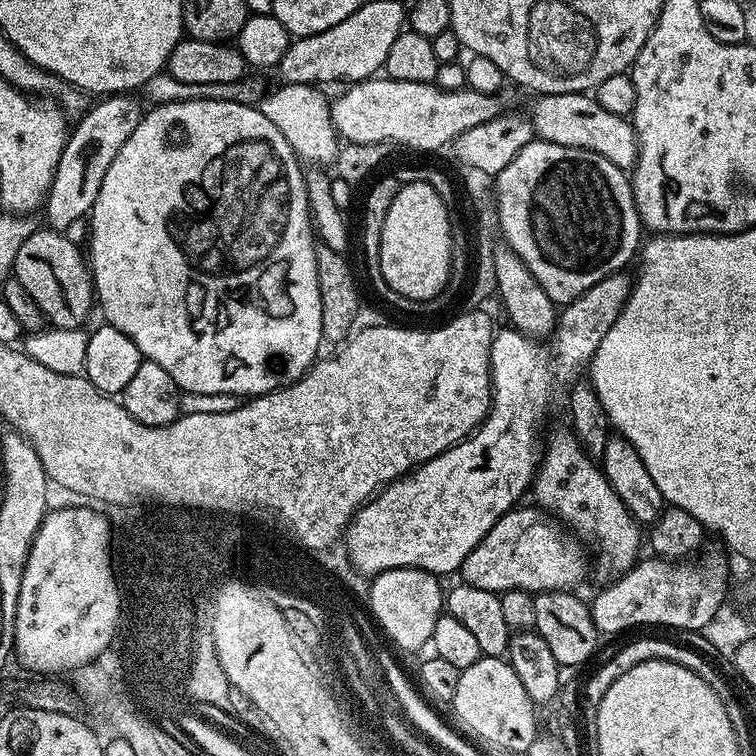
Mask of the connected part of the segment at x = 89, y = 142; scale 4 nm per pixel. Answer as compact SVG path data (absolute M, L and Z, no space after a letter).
M132 94L105 95L97 99L100 101L77 124L75 121L52 175L48 199L42 205L42 212L48 215L47 227L68 230L71 224L91 213L98 190L102 190L102 178L106 178L106 170L110 170L110 162L118 158L118 150L126 146L126 138L134 134L134 126L140 121L142 107L134 97Z

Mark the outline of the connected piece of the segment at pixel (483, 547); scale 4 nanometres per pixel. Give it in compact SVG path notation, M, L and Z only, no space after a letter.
M517 506L502 517L501 520L496 521L496 525L489 530L486 534L486 538L482 538L482 542L478 542L478 546L474 546L474 550L466 556L466 562L462 562L462 566L460 567L460 571L458 573L459 579L470 586L478 586L478 590L490 590L491 592L495 592L497 594L503 594L505 592L509 592L510 590L518 590L519 588L523 592L530 592L533 594L537 592L567 592L569 590L579 589L579 584L583 582L584 575L588 572L588 564L590 568L590 560L587 560L587 558L580 553L579 546L581 547L581 545L574 539L573 533L569 531L569 529L565 527L561 521L557 520L555 516L541 510L539 507L524 507L525 506Z

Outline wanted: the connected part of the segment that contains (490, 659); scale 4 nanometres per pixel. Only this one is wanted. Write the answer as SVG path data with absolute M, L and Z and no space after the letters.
M481 656L478 662L461 668L450 708L451 711L456 711L461 729L469 728L464 730L471 733L476 740L485 740L493 748L524 754L536 741L537 705L533 704L530 694L526 694L522 681L507 659L499 656Z

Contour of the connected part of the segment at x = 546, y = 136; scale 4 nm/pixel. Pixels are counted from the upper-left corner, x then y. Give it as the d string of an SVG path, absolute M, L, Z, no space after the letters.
M558 92L544 94L530 109L535 135L542 140L549 140L558 146L570 146L578 150L590 150L602 154L614 166L631 170L636 167L638 137L631 123L625 117L612 114L601 106L595 95L583 92Z

